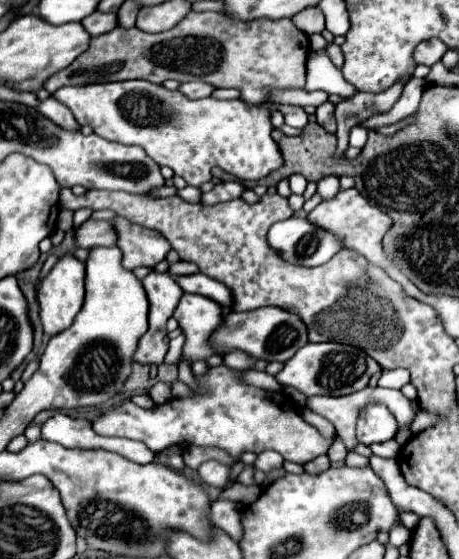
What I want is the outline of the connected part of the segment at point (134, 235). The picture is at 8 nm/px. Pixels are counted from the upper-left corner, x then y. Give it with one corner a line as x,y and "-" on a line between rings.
119,216
111,220
119,232
117,246
123,250
123,266
127,270
135,270
137,266
155,266
167,258
171,244
155,230
143,228
139,224
131,224
129,220
121,220

